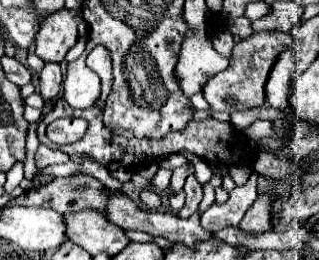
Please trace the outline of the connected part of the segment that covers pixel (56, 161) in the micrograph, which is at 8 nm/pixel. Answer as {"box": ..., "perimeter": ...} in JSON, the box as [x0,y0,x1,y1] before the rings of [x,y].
{"box":[35,145,69,169],"perimeter":[[[39,145],[37,153],[35,153],[35,163],[37,163],[37,169],[45,169],[49,165],[61,165],[61,163],[67,163],[69,157],[59,151],[59,149],[49,149],[45,145]]]}

